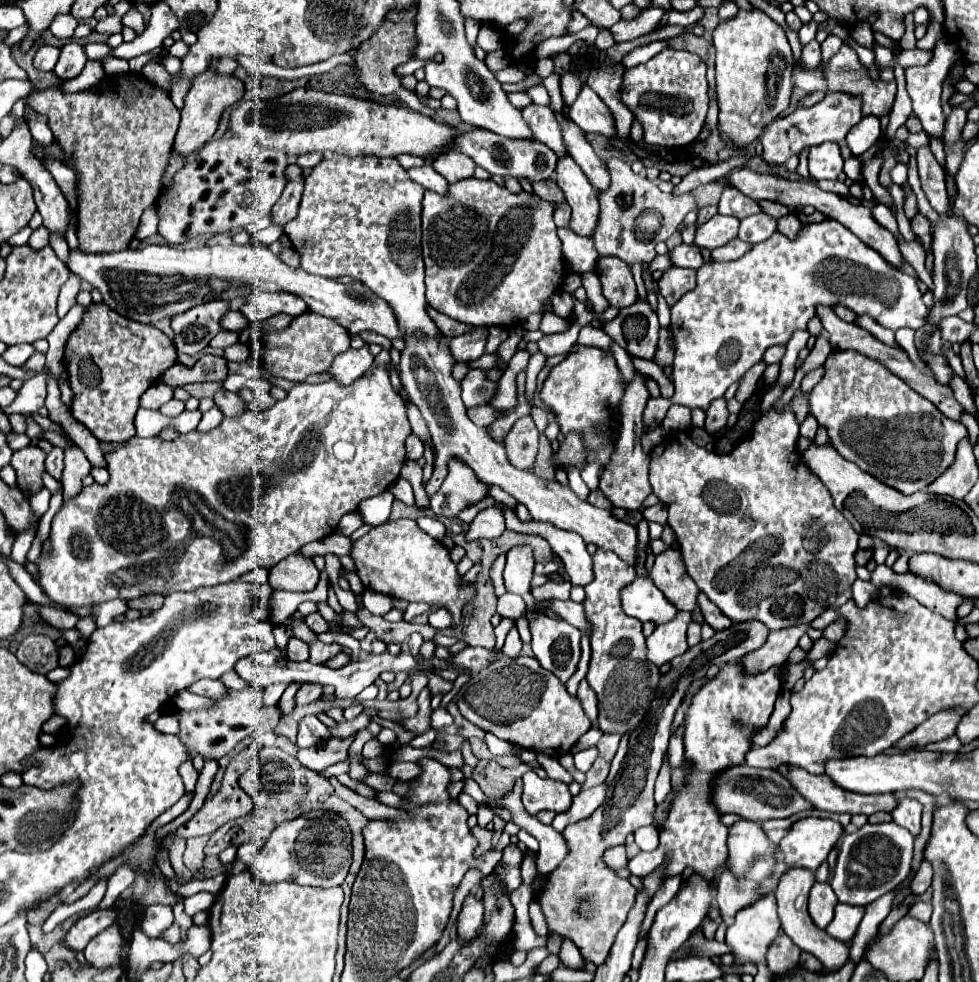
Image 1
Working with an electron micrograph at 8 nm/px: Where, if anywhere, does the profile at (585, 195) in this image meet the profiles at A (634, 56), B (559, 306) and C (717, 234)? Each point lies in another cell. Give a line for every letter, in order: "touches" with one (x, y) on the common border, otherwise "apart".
A: apart
B: apart
C: apart

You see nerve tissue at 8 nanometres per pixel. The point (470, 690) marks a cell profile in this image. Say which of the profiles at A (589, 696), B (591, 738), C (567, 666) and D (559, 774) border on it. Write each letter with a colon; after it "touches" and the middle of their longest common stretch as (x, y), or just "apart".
A: touches (584, 711)
B: touches (579, 738)
C: touches (548, 671)
D: touches (547, 755)

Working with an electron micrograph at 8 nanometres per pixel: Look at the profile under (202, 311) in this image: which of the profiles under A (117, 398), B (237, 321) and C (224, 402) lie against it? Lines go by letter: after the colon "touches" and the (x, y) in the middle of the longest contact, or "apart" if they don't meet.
A: touches (174, 346)
B: touches (220, 320)
C: apart

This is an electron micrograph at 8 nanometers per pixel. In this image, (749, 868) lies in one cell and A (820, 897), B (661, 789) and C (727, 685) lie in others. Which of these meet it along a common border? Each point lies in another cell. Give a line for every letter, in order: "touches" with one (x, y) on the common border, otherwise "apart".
A: apart
B: apart
C: touches (727, 847)

